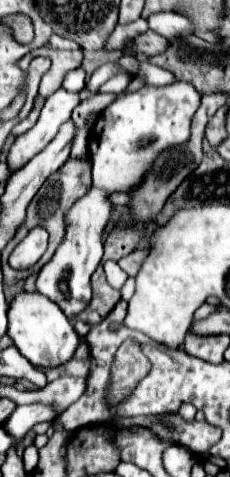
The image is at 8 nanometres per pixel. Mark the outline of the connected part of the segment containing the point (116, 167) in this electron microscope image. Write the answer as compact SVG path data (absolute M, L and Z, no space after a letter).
M188 82L170 86L144 86L136 92L122 92L104 108L88 136L92 156L92 188L78 198L66 212L66 232L58 252L42 266L36 278L36 290L60 306L72 320L90 302L90 276L102 258L102 234L112 214L112 194L128 194L138 188L152 170L154 160L168 148L190 140L190 122L200 106L202 94Z

